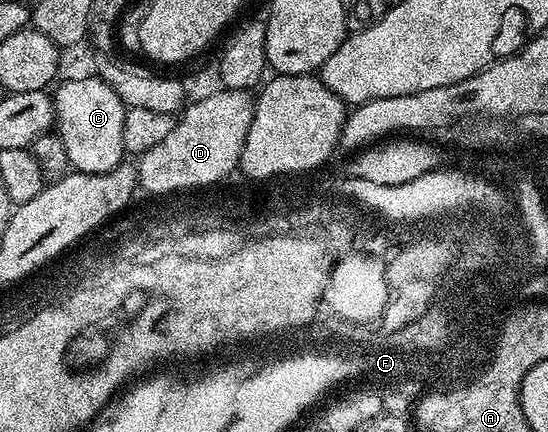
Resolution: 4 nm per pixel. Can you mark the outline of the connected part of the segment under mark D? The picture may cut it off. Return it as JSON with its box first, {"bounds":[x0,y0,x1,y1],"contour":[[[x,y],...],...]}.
{"bounds":[137,88,255,195],"contour":[[[220,88],[219,91],[209,98],[204,99],[200,102],[190,103],[182,110],[181,116],[176,120],[175,126],[173,127],[173,132],[166,137],[161,143],[157,143],[157,147],[153,147],[153,151],[145,151],[139,158],[137,162],[137,172],[138,172],[138,188],[140,190],[144,189],[147,193],[165,193],[161,195],[175,195],[180,191],[178,189],[183,189],[181,191],[195,191],[200,187],[211,187],[214,181],[219,181],[227,172],[232,168],[233,170],[239,164],[239,156],[243,150],[243,144],[245,143],[245,135],[249,135],[249,123],[253,123],[253,111],[255,110],[255,97],[252,96],[250,92],[246,89],[224,89]]]}

